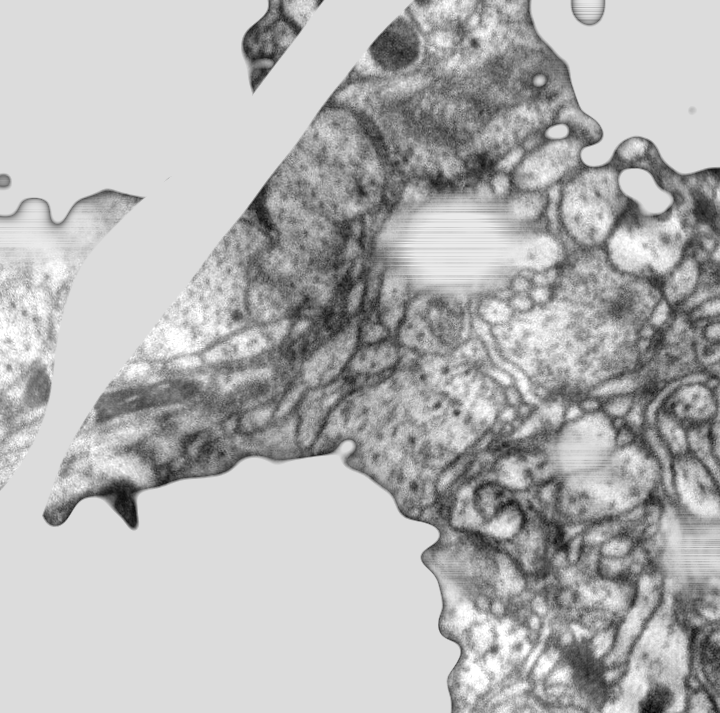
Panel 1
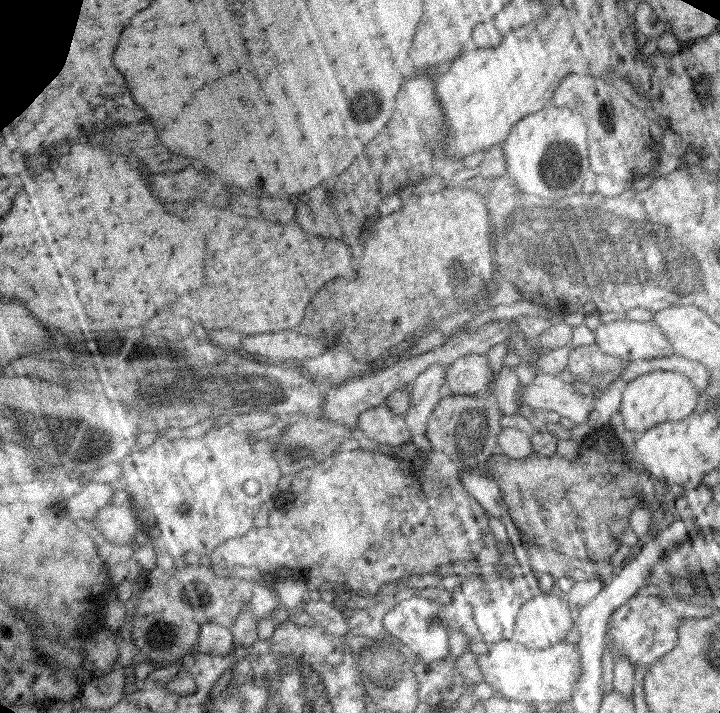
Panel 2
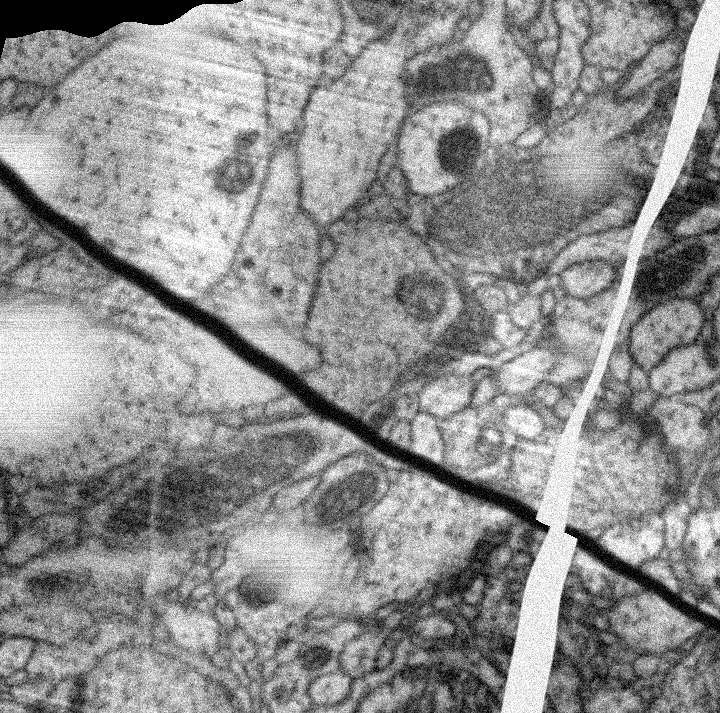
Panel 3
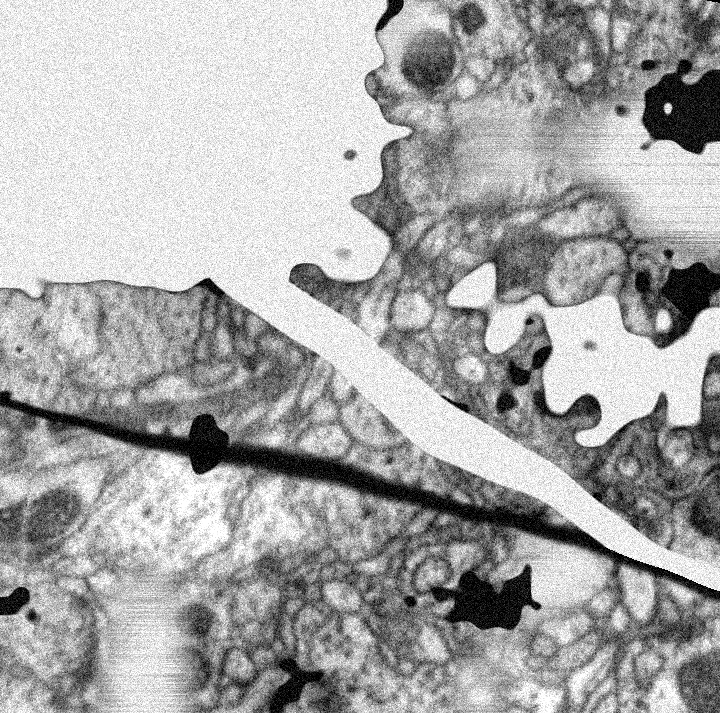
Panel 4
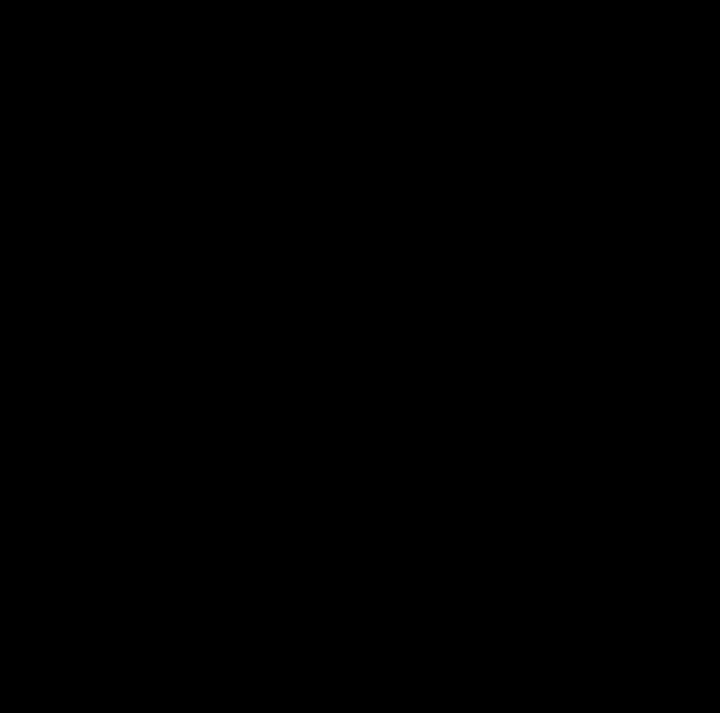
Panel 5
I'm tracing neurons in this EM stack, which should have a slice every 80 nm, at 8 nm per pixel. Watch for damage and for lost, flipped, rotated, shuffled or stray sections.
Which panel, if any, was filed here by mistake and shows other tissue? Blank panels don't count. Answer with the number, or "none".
none

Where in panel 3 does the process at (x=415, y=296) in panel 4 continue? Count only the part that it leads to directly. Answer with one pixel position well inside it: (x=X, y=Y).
(x=448, y=395)

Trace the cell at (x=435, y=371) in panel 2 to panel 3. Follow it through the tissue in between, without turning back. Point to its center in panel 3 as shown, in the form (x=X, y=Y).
(x=427, y=449)

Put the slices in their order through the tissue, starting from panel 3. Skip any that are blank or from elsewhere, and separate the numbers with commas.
3, 2, 1, 4

